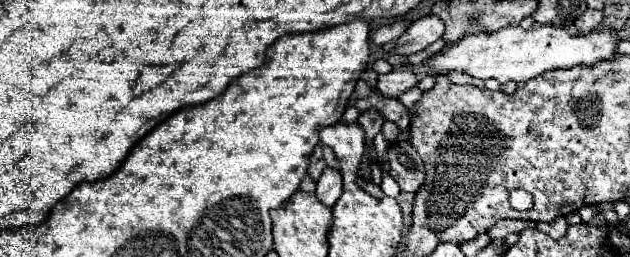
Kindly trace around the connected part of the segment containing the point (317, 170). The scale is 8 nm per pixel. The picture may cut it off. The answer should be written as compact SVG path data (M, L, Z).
M318 145L314 149L314 153L310 155L310 165L308 165L308 175L318 181L318 177L322 175L322 169L326 169L326 161L322 159L322 145Z

